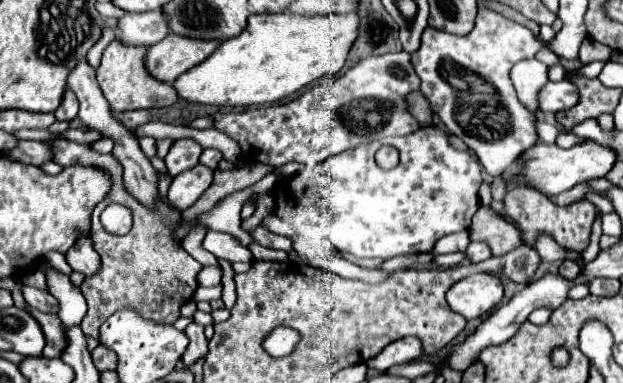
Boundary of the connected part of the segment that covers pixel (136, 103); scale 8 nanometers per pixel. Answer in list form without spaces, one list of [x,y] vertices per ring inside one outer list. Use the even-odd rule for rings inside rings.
[[[113,40],[105,48],[101,64],[97,68],[97,82],[111,106],[113,114],[125,112],[125,110],[141,110],[141,108],[165,108],[165,106],[171,106],[177,102],[173,88],[165,82],[153,80],[149,76],[149,72],[145,70],[145,64],[143,64],[145,50],[147,48],[143,48],[143,46],[129,48],[125,44],[121,44],[119,40]],[[155,92],[157,92],[157,100],[155,100]]]

